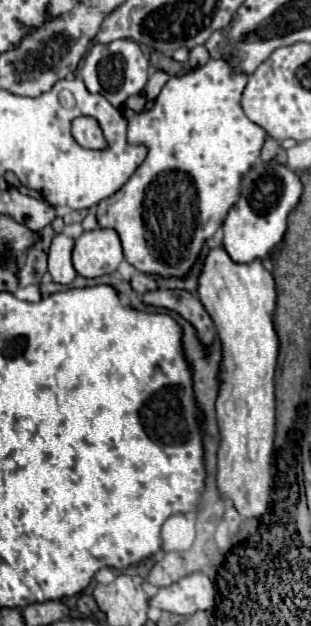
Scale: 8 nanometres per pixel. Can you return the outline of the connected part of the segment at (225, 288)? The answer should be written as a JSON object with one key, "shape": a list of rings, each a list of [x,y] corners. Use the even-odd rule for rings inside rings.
{"shape":[[[222,246],[212,248],[204,258],[202,272],[198,276],[198,296],[202,306],[214,320],[218,338],[222,342],[222,362],[220,362],[220,388],[216,398],[216,418],[220,426],[220,448],[218,448],[218,488],[224,498],[230,498],[236,510],[244,518],[260,518],[268,510],[270,502],[270,456],[274,440],[274,372],[278,356],[278,336],[274,332],[272,312],[276,306],[274,278],[264,268],[262,260],[256,258],[250,264],[232,262]]]}

